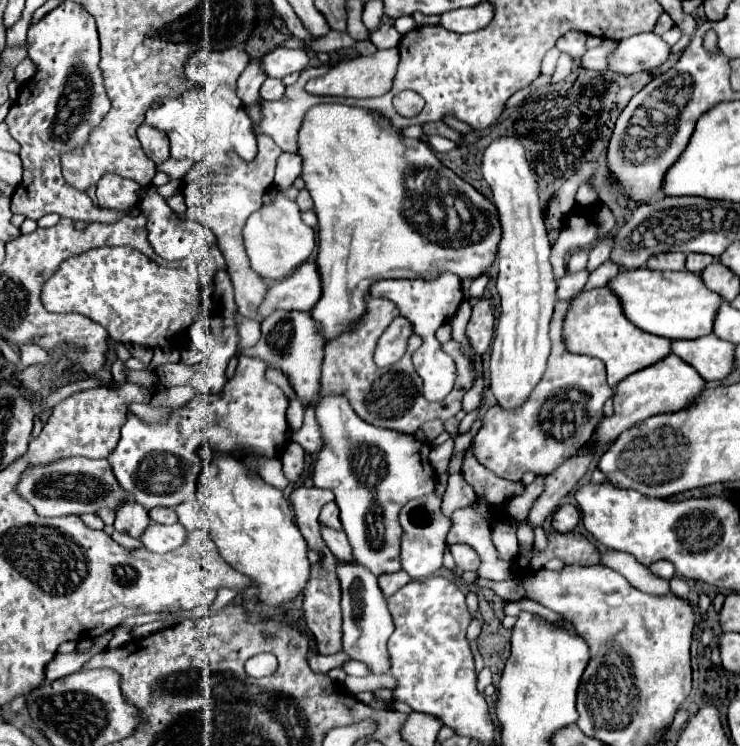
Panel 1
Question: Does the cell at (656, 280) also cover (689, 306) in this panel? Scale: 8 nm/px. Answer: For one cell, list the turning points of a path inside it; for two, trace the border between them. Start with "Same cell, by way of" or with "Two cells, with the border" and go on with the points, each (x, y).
Same cell, by way of (668, 305)

